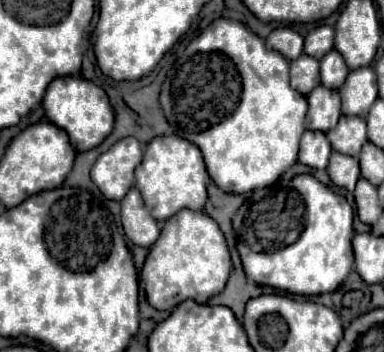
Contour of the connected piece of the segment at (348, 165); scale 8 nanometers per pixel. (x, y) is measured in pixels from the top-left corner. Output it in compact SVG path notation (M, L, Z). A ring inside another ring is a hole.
M333 151L331 159L329 159L327 173L337 187L345 187L347 191L353 193L355 183L359 179L359 161L355 157Z

